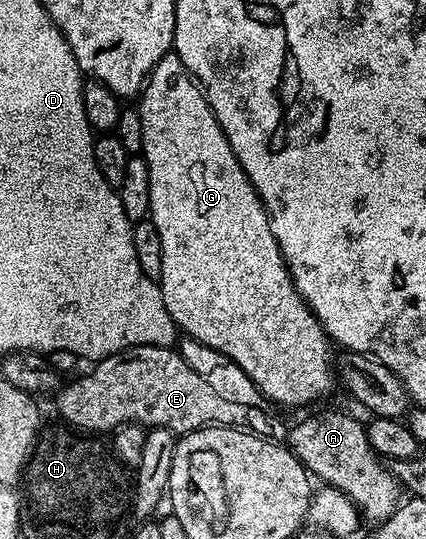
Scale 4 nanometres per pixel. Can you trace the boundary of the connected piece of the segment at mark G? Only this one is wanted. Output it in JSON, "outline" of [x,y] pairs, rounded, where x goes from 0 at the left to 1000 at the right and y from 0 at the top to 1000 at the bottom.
{"outline":[[[397,100],[362,122],[362,130],[347,139],[338,161],[326,173],[324,206],[333,230],[333,288],[347,321],[352,323],[352,406],[357,417],[371,427],[371,442],[380,442],[380,508],[373,516],[376,544],[390,560],[390,575],[399,575],[399,590],[413,599],[415,610],[432,623],[453,623],[465,635],[531,657],[596,711],[610,718],[610,727],[631,744],[648,750],[669,750],[676,757],[695,757],[702,750],[732,750],[749,735],[761,735],[784,712],[784,659],[779,660],[782,633],[772,631],[761,616],[761,607],[746,597],[746,590],[723,573],[723,564],[700,545],[700,538],[685,521],[685,510],[676,506],[676,495],[667,484],[662,464],[643,442],[643,427],[629,410],[629,391],[610,373],[610,362],[596,353],[582,325],[568,315],[549,278],[540,278],[540,263],[512,234],[512,219],[502,219],[498,200],[488,195],[486,182],[467,156],[451,145],[441,124],[423,113],[420,104]]]}

